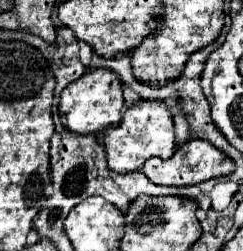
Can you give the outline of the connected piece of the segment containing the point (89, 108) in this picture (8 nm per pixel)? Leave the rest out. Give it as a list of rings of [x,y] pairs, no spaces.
[[[108,69],[86,71],[78,81],[70,83],[60,97],[60,117],[64,119],[66,129],[78,135],[94,135],[108,125],[116,125],[116,121],[122,119],[122,107],[122,85]]]

